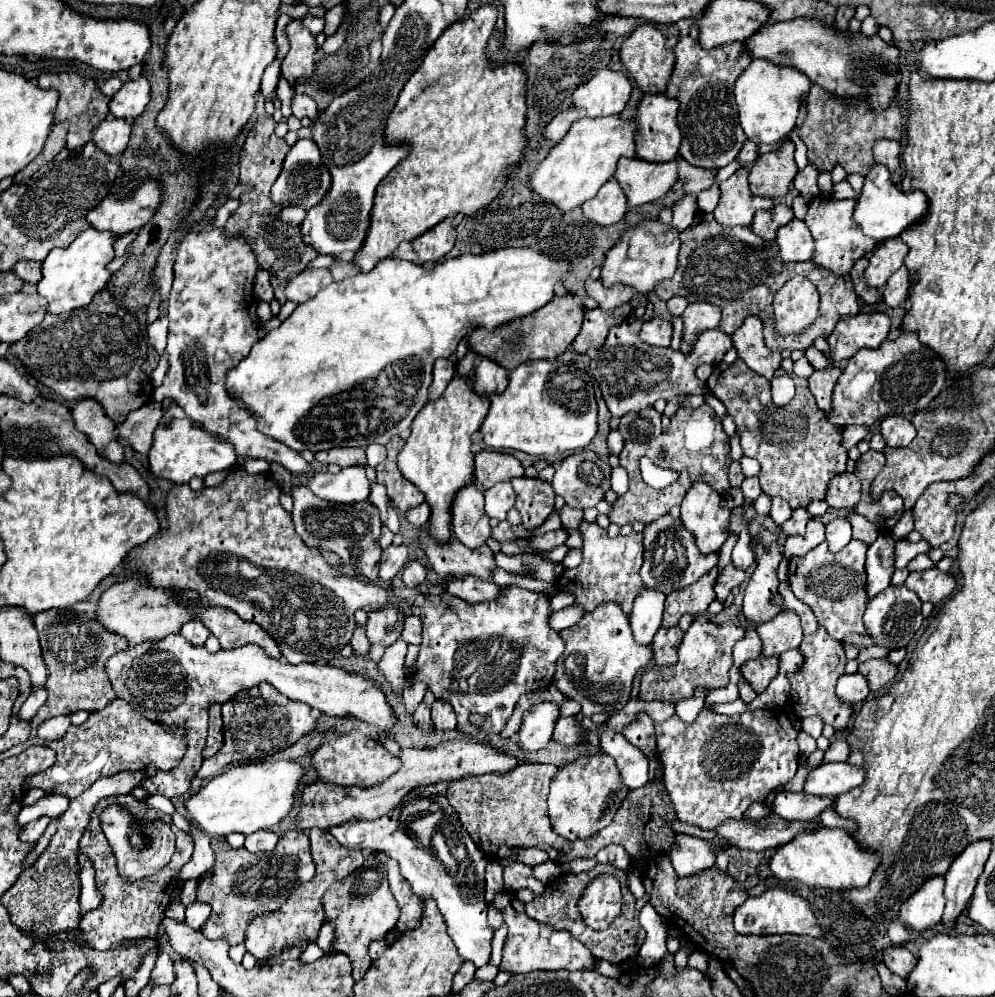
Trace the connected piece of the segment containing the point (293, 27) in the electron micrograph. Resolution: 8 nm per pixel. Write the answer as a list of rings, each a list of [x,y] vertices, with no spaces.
[[[290,21],[284,29],[290,51],[282,61],[282,75],[292,83],[300,85],[306,83],[314,73],[314,55],[318,51],[314,35],[300,25],[300,21]]]

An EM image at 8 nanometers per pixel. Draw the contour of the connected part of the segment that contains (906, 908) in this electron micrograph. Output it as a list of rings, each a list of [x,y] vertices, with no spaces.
[[[928,879],[904,905],[900,905],[900,921],[914,933],[924,933],[940,923],[944,911],[944,879]]]

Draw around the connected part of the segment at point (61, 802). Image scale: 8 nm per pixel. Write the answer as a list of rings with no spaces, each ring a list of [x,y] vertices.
[[[44,795],[34,805],[24,807],[18,813],[16,823],[22,827],[22,825],[30,823],[32,819],[38,819],[38,817],[44,817],[44,815],[48,815],[52,819],[58,819],[66,809],[68,809],[68,799],[66,797],[62,797],[62,795]]]

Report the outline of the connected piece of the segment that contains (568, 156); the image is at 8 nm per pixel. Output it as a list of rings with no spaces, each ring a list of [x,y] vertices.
[[[618,115],[596,117],[596,119],[584,117],[576,123],[572,123],[572,127],[564,135],[564,139],[558,145],[554,145],[550,149],[548,157],[540,165],[536,165],[536,169],[528,175],[528,187],[560,211],[570,211],[574,207],[580,207],[584,201],[592,199],[598,193],[598,189],[602,187],[602,183],[608,177],[612,177],[620,157],[634,157],[634,129],[636,129],[634,121],[620,121]]]

